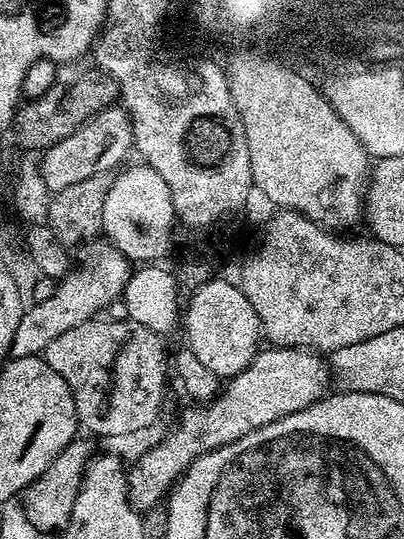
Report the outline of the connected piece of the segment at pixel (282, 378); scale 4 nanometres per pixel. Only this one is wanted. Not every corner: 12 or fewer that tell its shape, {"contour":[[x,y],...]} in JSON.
{"contour":[[263,348],[129,462],[143,515],[196,458],[327,396],[313,349]]}

